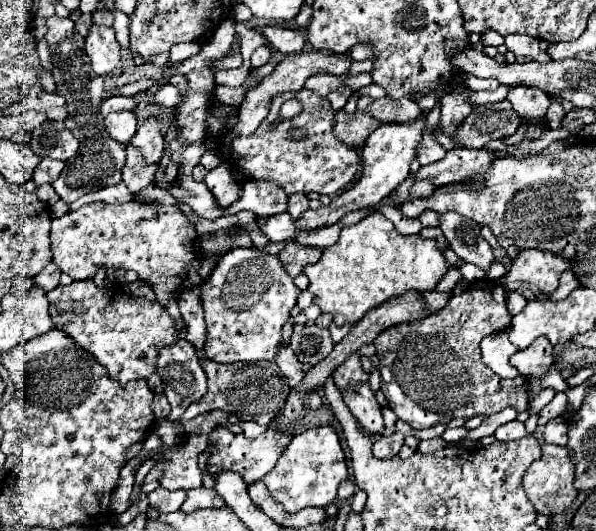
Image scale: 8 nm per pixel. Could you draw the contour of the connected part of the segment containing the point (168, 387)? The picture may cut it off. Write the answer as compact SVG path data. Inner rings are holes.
M180 339L180 341L176 341L176 343L172 343L172 345L164 347L164 349L160 349L156 373L160 375L162 385L164 385L164 395L168 397L168 403L172 405L172 411L166 417L168 421L176 421L192 403L200 401L202 395L206 393L206 373L200 367L200 361L196 357L194 347L186 339Z

